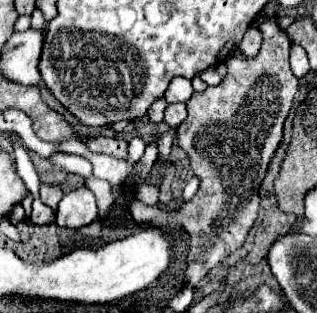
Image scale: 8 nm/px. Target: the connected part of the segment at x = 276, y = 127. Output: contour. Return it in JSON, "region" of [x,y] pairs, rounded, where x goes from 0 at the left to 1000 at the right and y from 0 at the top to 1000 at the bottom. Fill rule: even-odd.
{"region":[[[868,58],[826,67],[811,89],[830,112],[811,182],[779,188],[741,150],[710,195],[710,252],[685,278],[609,297],[590,323],[596,367],[558,406],[558,457],[596,495],[609,553],[634,572],[621,623],[546,687],[502,668],[464,687],[464,706],[565,719],[590,738],[596,808],[584,898],[596,911],[621,911],[653,866],[767,789],[811,700],[823,578],[886,463],[893,393],[937,291],[937,246],[912,214],[912,118],[880,93]]]}

